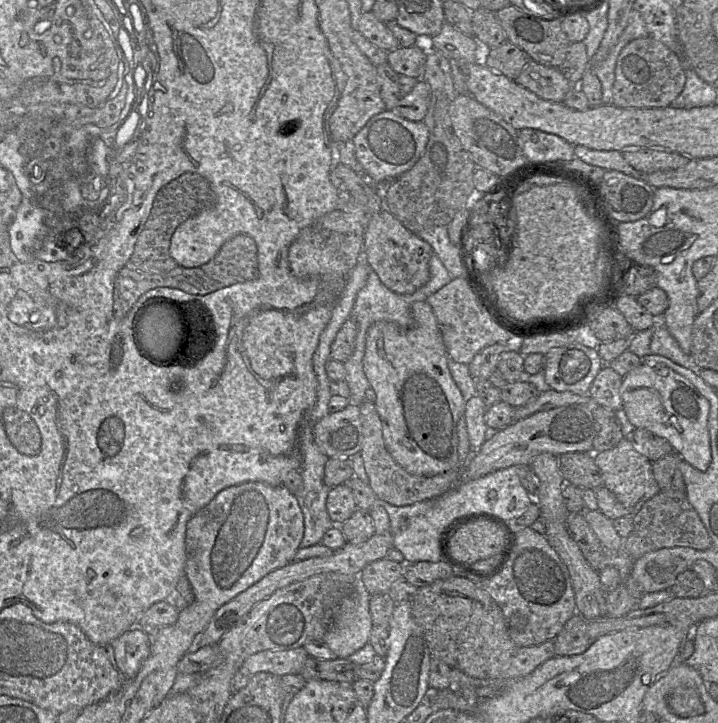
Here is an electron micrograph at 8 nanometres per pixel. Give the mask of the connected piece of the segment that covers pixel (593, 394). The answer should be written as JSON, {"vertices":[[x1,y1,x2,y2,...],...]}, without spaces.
{"vertices":[[604,364,589,388,588,395,591,403,604,406,613,411,621,409,620,387,622,378,609,365]]}

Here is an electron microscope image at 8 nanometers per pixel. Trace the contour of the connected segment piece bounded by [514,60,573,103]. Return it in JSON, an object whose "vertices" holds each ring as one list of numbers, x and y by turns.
{"vertices":[[531,60,514,81,538,97,557,103,564,101,573,86,558,68,547,67]]}

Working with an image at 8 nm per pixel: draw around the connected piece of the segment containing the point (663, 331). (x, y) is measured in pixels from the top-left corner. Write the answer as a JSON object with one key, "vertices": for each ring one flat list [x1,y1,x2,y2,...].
{"vertices":[[658,320,653,328,650,349,652,354,666,357,674,363,699,374,701,367,694,362,690,354,685,354,681,350,677,341,670,334,666,326]]}

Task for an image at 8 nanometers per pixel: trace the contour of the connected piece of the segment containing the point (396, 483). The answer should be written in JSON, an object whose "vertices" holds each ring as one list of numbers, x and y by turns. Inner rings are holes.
{"vertices":[[364,401,359,405,359,409,363,435,359,454,364,462,365,471,368,476,368,485,379,500,383,500,394,506,411,505,441,496,459,482,461,471,465,468,472,456,472,448,468,438,464,414,461,414,457,423,457,467,433,476,421,476,408,473,393,459,386,449,382,435,381,420,374,403]]}

